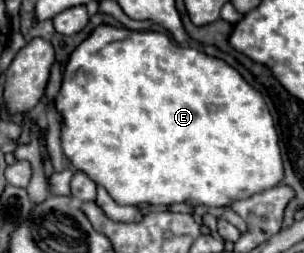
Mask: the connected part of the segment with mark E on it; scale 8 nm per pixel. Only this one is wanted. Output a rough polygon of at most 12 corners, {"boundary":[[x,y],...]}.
{"boundary":[[99,26],[55,106],[117,204],[229,206],[283,180],[233,66]]}

